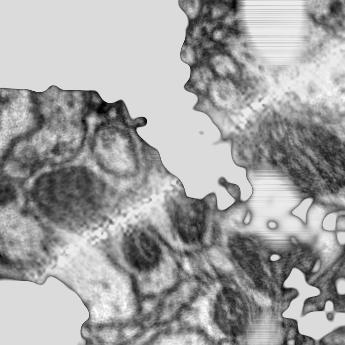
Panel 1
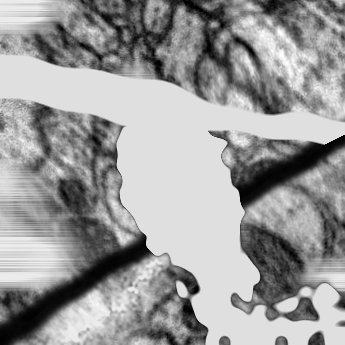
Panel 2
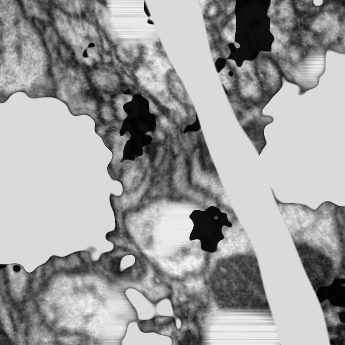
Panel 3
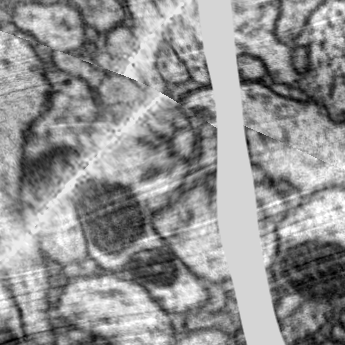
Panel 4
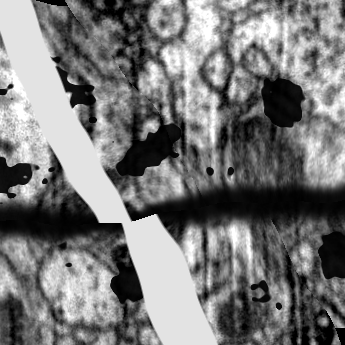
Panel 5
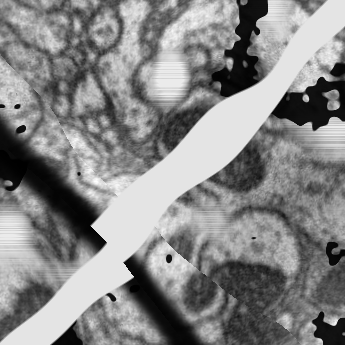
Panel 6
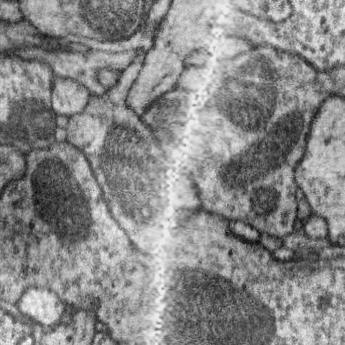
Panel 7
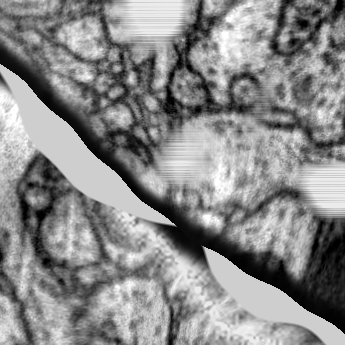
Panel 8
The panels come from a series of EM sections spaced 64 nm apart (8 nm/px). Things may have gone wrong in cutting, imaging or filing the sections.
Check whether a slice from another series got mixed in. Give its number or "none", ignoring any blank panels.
7

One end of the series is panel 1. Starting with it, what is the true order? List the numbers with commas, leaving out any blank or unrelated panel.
1, 2, 5, 6, 3, 4, 8

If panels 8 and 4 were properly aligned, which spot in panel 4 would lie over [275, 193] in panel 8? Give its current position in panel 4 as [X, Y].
[331, 187]

